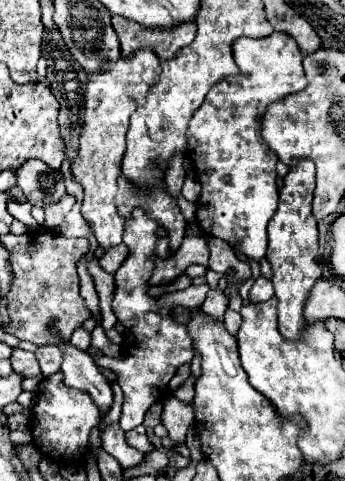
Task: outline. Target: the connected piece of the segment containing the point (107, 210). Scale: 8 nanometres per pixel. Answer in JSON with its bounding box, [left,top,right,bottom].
[72,50,160,250]

